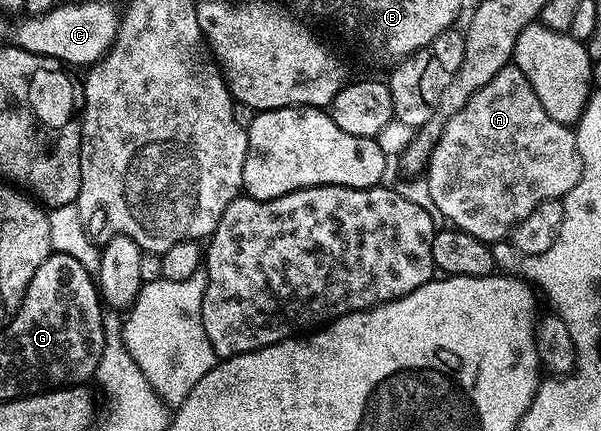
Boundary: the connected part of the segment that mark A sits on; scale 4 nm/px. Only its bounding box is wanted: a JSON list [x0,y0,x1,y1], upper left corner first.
[426,64,582,244]

